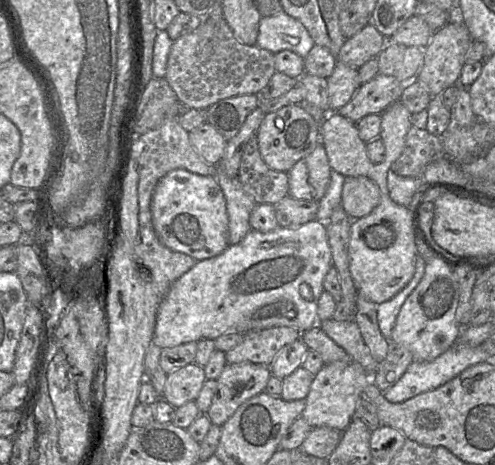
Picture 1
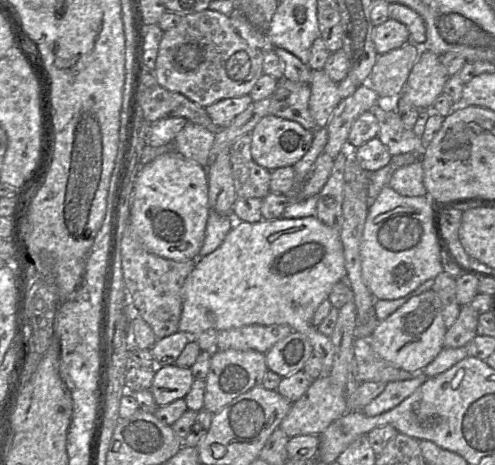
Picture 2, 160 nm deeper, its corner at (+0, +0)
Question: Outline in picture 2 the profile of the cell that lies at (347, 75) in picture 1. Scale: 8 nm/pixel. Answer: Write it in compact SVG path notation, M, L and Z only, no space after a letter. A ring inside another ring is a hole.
M312 70L309 110L318 128L325 128L342 97L338 83L332 81L324 70Z

